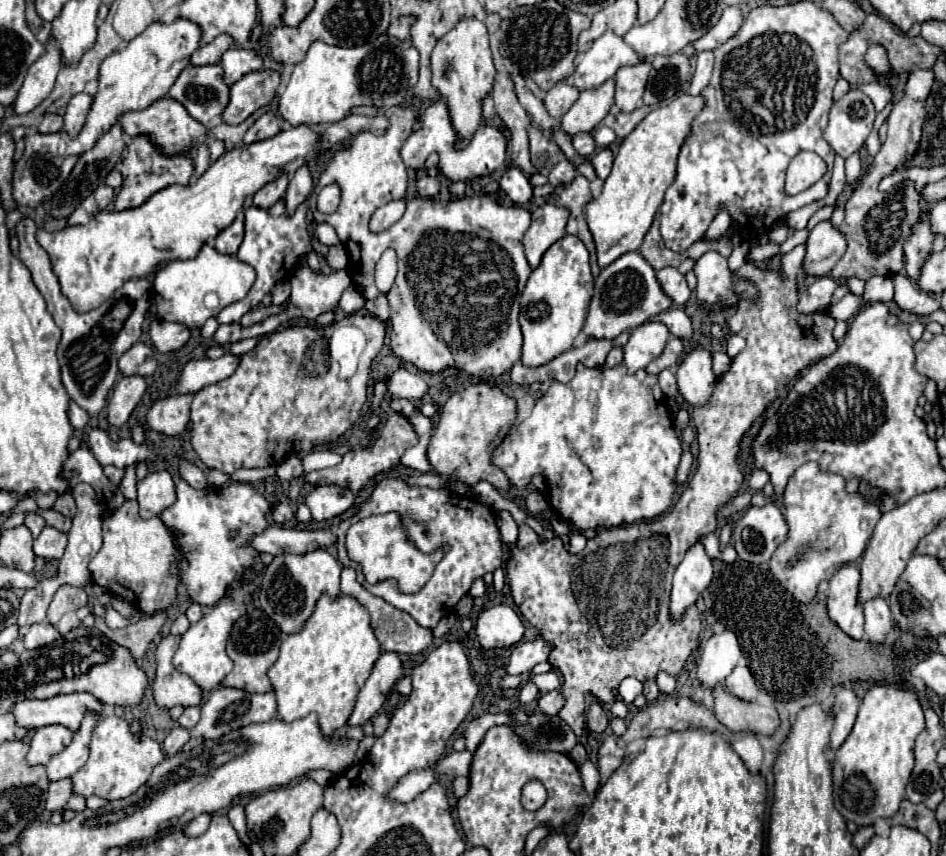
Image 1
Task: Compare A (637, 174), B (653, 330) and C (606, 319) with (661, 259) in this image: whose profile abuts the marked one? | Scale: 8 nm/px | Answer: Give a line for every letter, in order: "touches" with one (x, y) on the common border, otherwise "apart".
A: touches (647, 232)
B: apart
C: touches (646, 261)

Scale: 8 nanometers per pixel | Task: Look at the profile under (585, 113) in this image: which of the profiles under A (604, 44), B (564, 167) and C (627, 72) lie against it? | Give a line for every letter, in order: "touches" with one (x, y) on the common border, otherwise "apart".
A: touches (598, 85)
B: apart
C: touches (614, 90)

